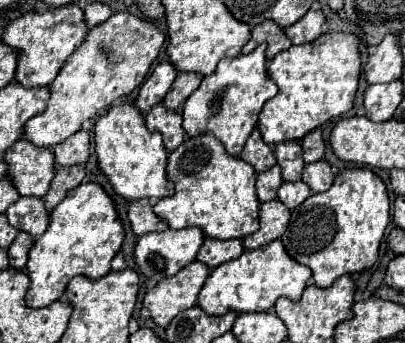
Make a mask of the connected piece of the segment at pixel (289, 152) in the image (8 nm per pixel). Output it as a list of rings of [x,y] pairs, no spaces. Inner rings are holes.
[[[285,141],[285,143],[277,143],[275,149],[275,159],[277,165],[283,171],[283,179],[285,181],[299,181],[305,161],[303,161],[303,149],[299,145],[299,141]]]

